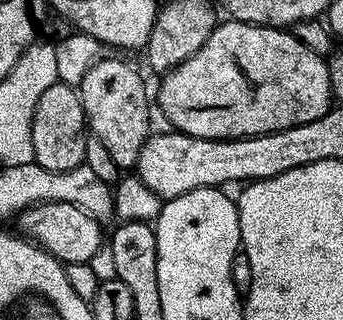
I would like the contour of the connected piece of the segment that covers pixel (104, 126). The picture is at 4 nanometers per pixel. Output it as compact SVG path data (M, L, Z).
M96 59L77 85L79 101L87 116L90 135L105 146L120 170L134 169L148 136L152 135L151 112L147 109L147 88L135 68L123 60Z

